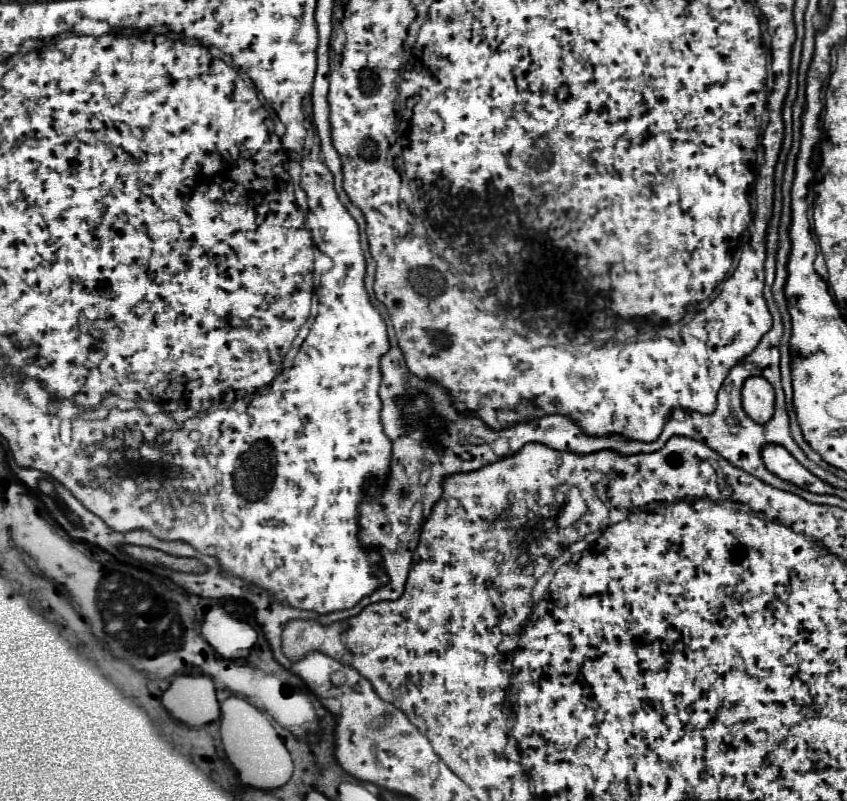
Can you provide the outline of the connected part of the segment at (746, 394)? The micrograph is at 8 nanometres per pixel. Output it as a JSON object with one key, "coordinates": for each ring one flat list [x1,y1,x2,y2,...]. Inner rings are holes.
{"coordinates":[[749,377,743,385,743,411,759,425,773,417,775,393,763,377]]}

